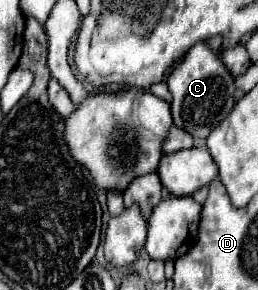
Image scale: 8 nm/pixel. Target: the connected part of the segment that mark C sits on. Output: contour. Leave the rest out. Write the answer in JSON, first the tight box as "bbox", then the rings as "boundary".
{"bbox":[166,42,234,138],"boundary":[[[206,42],[194,44],[186,56],[176,64],[166,80],[172,94],[170,110],[174,126],[188,132],[192,138],[208,138],[208,134],[230,114],[234,108],[234,76],[224,66],[222,58],[214,54]]]}

